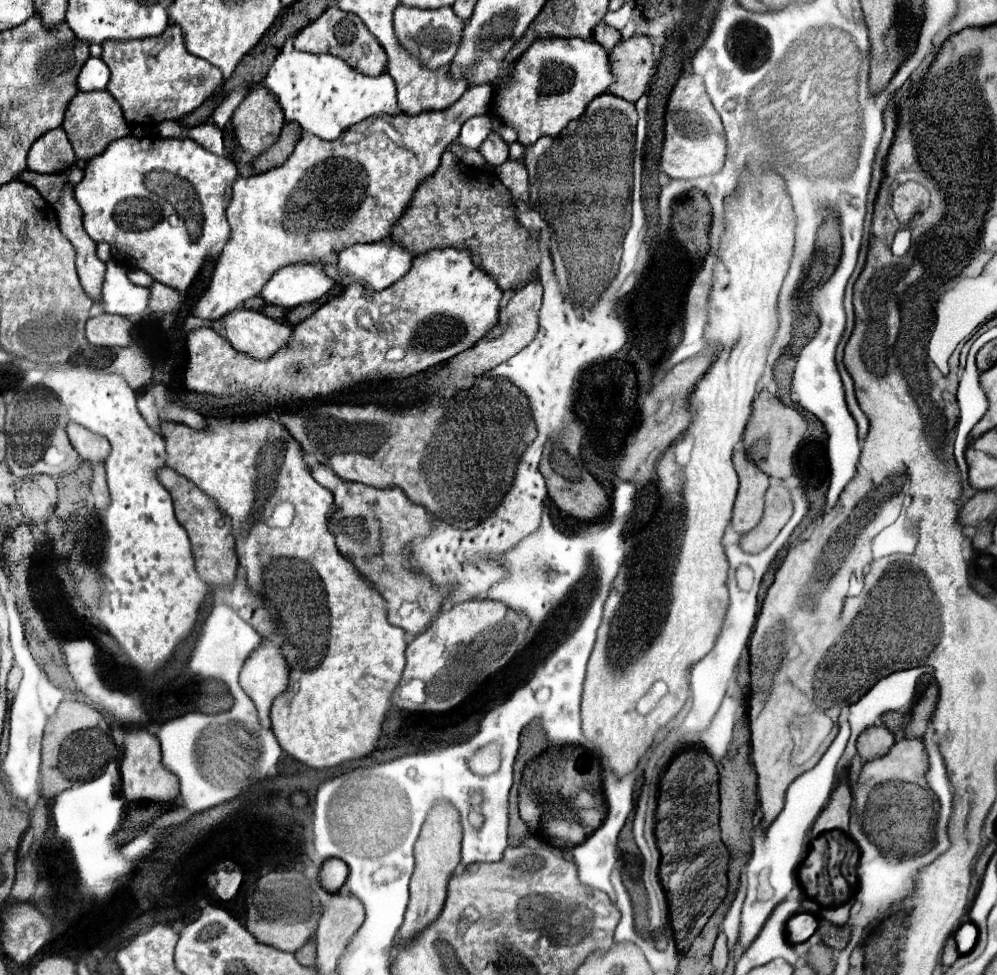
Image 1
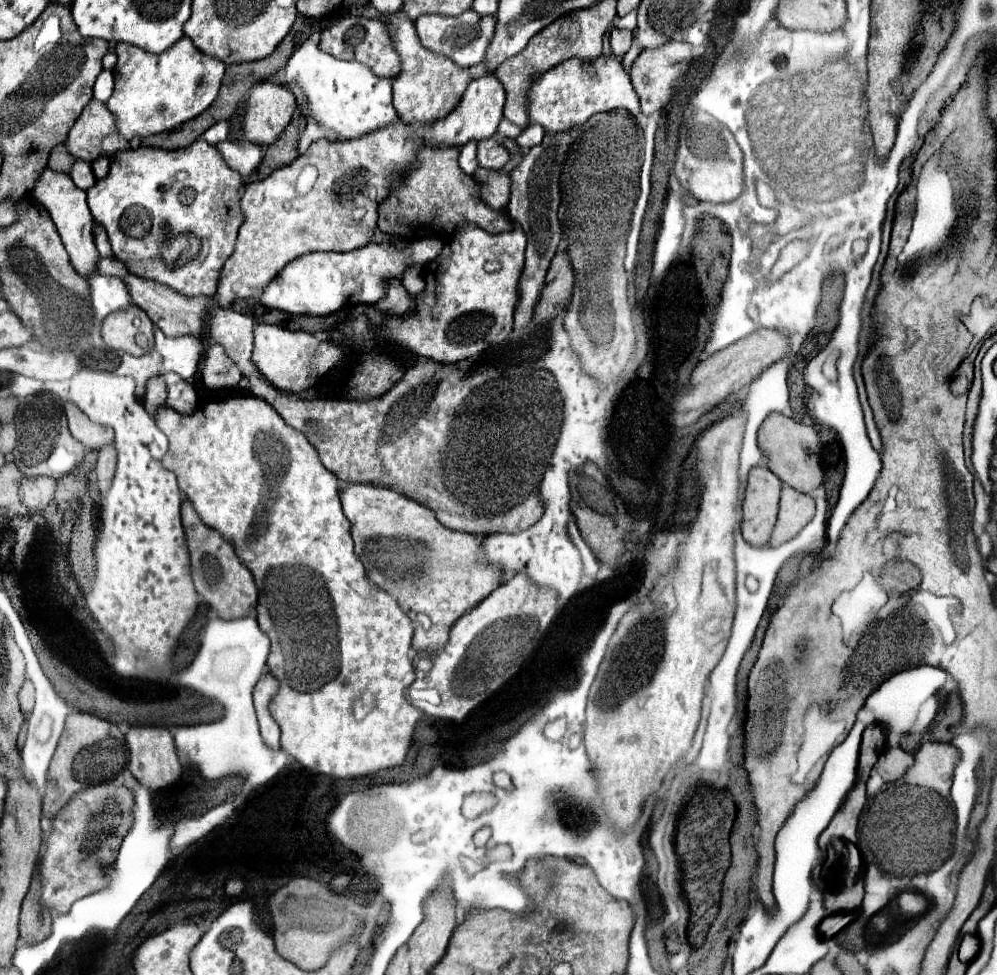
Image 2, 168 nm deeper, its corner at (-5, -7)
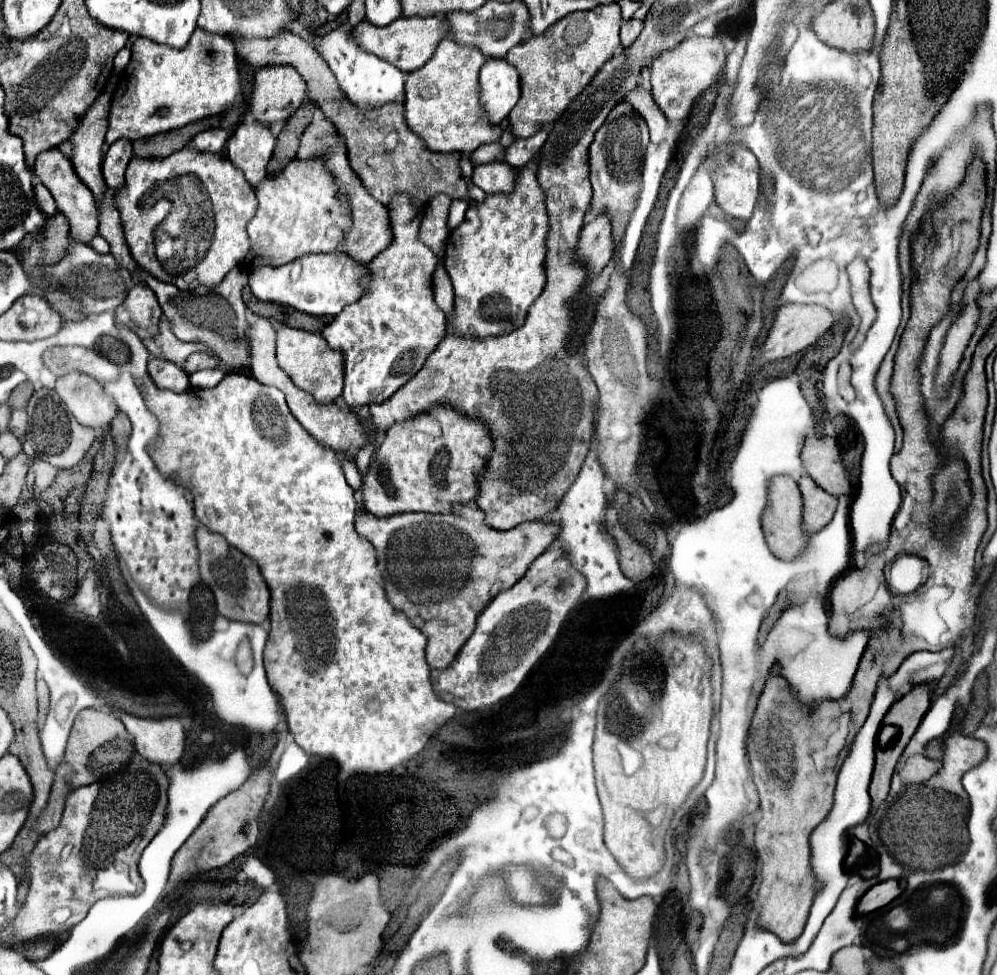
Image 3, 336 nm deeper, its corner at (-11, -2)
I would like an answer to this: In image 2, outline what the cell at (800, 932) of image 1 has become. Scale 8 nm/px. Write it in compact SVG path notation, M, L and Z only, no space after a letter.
M849 913L849 915L829 915L829 917L825 917L823 921L821 921L821 927L819 927L819 931L821 931L821 935L823 937L833 937L835 933L839 933L849 921L853 921L857 917L857 913Z

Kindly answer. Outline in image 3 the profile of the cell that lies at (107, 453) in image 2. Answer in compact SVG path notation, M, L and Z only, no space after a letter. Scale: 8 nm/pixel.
M117 412L115 422L111 424L111 434L113 434L113 438L115 438L119 448L127 444L127 438L131 434L131 422L129 422L129 418L123 412Z

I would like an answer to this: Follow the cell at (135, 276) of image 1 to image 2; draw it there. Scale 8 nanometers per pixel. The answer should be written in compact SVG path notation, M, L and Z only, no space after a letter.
M115 257L101 259L101 261L99 261L99 271L105 273L105 275L117 275L117 277L121 277L121 279L125 279L125 275L129 275L127 267L125 267L121 261L117 261Z

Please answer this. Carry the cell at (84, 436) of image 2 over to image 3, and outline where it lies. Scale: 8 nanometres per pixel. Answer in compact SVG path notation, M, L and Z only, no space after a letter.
M71 372L57 378L55 392L67 404L75 420L83 426L91 426L95 430L109 428L111 420L117 414L115 400L103 390L99 382L95 382L87 374Z

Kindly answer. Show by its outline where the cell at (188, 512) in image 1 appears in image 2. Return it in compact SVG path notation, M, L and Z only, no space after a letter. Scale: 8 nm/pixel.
M185 499L181 505L181 517L183 517L185 537L191 553L191 575L193 575L197 593L203 595L203 599L223 619L247 615L251 607L255 607L257 603L257 587L251 571L245 565L241 565L237 555L233 553L233 547L221 537L219 531L213 531L211 527L205 527L205 523L201 523L201 517L193 511L193 505L189 503L189 499Z

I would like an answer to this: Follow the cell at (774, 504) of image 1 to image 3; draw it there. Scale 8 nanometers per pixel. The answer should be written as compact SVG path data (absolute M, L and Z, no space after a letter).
M803 476L799 480L799 488L803 494L803 528L807 534L815 534L821 528L825 528L835 510L837 510L837 498L827 494L823 488L819 488L811 476Z

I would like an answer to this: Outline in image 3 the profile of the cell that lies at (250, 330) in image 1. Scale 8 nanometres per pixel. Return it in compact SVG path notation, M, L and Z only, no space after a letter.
M287 326L277 330L277 362L297 388L315 396L319 404L333 404L343 392L343 358L339 350L329 348L325 338L315 332Z

